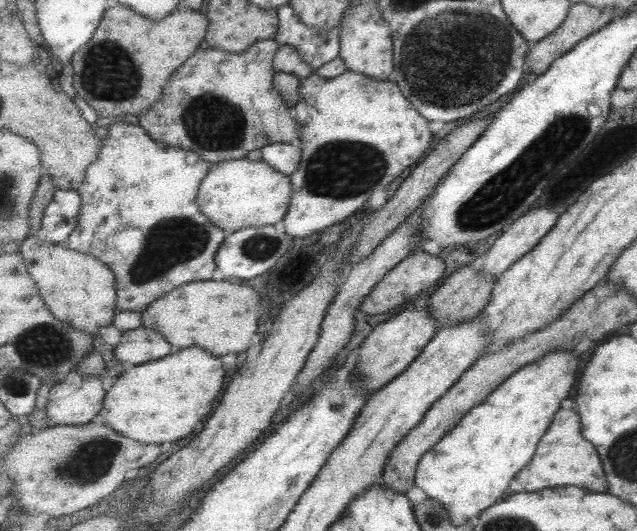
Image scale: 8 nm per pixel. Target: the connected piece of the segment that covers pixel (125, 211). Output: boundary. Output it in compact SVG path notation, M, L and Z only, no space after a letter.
M124 121L115 122L109 125L107 130L107 136L102 139L104 147L102 147L99 158L88 168L85 184L78 189L80 195L83 197L83 209L79 217L79 226L71 233L69 241L64 245L68 249L80 251L80 253L90 253L90 255L101 259L109 269L112 269L118 288L118 305L116 305L118 312L136 311L144 314L152 303L155 303L156 300L159 300L167 293L174 291L174 289L192 283L192 281L208 281L208 279L212 279L214 271L218 268L216 267L216 257L224 241L227 240L228 233L220 226L214 225L212 220L200 207L198 201L201 188L200 183L203 183L206 175L209 174L208 171L210 171L210 163L204 161L204 158L200 159L200 154L189 149L182 149L176 146L169 146L164 142L154 141L148 135L147 129L142 127L140 123L128 124Z

